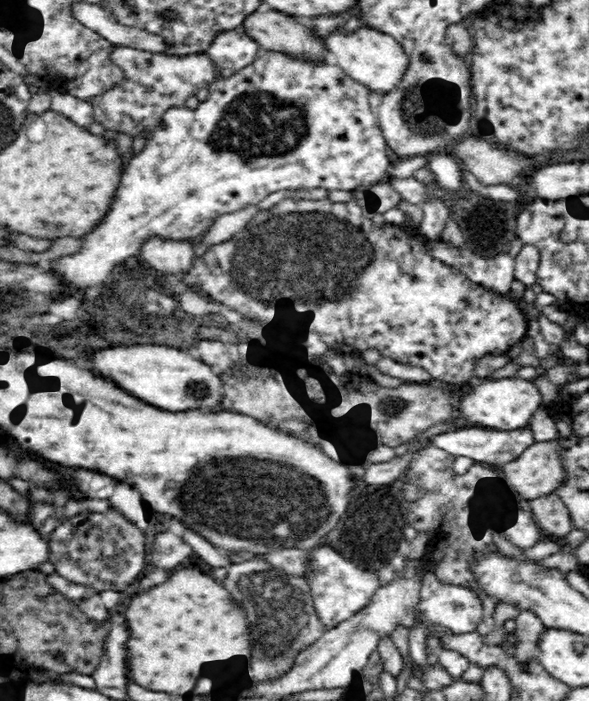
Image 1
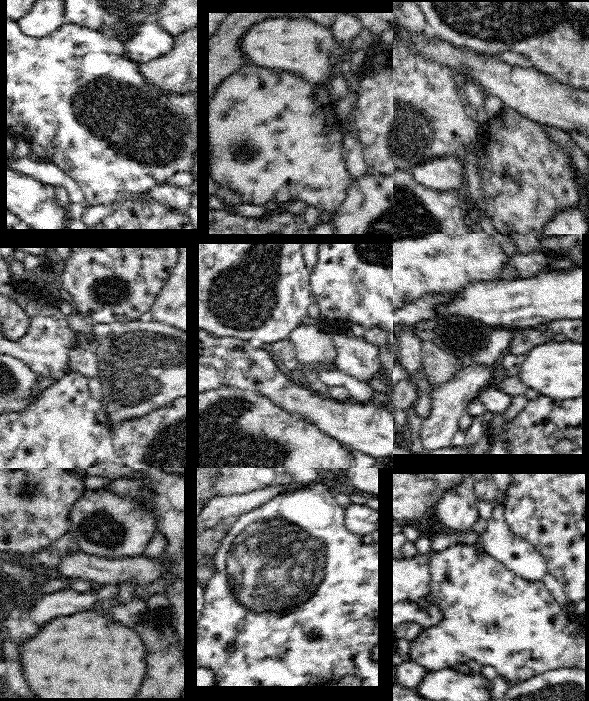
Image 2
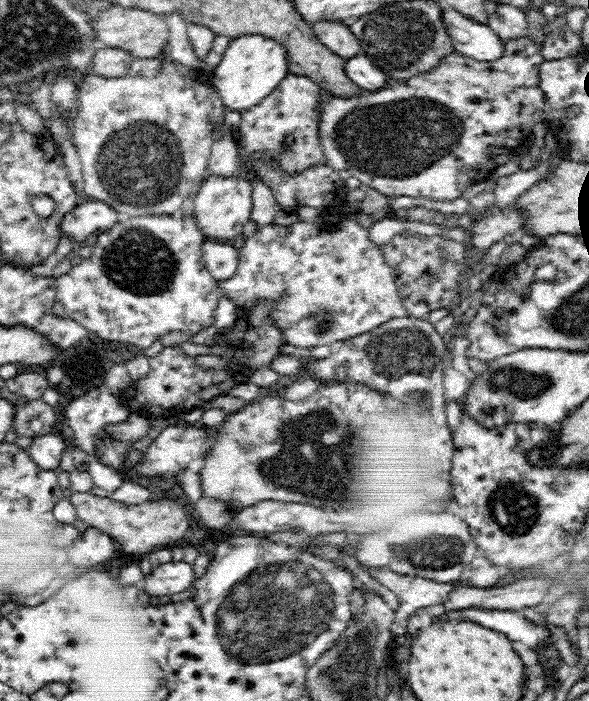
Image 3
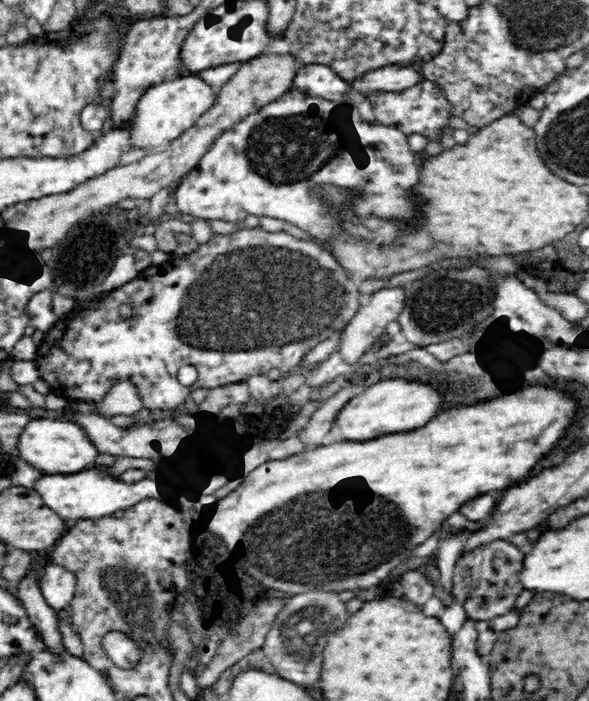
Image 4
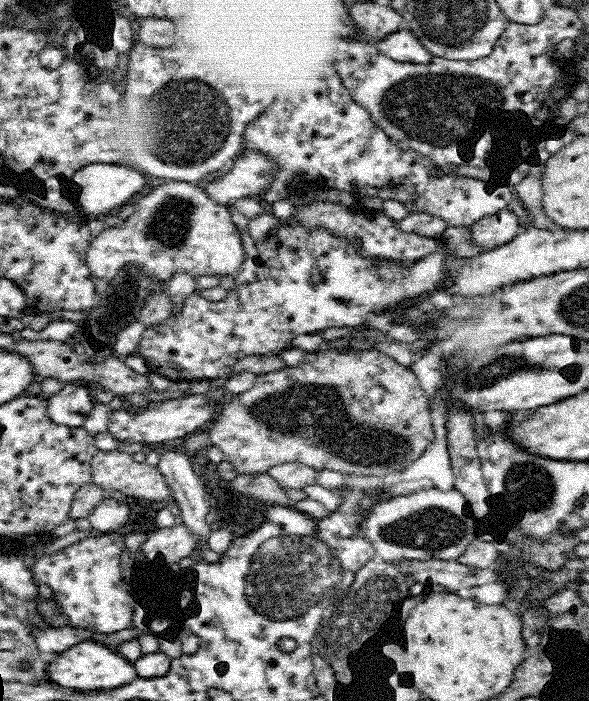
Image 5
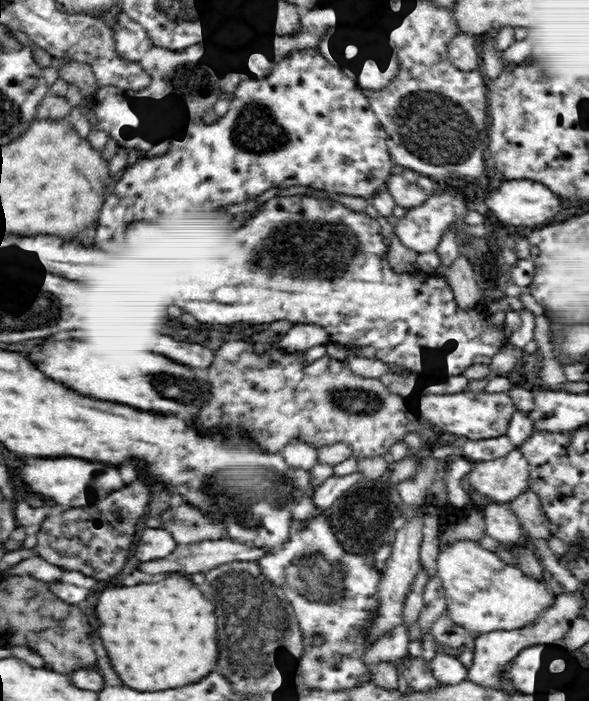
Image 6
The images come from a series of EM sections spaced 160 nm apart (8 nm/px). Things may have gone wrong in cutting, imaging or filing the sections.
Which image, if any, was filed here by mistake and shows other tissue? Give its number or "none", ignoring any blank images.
none

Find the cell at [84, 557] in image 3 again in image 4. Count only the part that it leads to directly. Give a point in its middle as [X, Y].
[58, 586]

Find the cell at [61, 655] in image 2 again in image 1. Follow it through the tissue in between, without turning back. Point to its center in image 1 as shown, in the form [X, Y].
[184, 640]

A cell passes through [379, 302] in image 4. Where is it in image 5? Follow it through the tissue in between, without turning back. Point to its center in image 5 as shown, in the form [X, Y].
[499, 229]

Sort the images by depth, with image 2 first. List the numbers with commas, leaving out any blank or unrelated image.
2, 3, 5, 6, 1, 4

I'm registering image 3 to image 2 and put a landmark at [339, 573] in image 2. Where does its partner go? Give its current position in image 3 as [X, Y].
[208, 635]

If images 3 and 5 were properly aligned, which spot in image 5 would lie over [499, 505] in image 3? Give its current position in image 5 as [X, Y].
[524, 487]

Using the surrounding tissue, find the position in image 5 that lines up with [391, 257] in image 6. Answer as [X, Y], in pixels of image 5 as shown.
[233, 261]

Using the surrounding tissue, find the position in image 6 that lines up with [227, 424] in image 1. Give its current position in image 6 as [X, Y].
[234, 423]

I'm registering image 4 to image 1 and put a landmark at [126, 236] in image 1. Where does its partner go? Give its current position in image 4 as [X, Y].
[447, 265]

